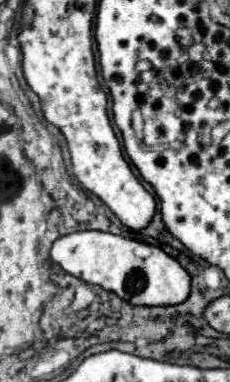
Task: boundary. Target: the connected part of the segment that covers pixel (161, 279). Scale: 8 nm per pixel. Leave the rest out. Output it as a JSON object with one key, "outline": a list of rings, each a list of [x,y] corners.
{"outline":[[[75,231],[71,235],[59,237],[53,243],[51,259],[61,265],[63,271],[113,291],[131,305],[179,305],[189,297],[191,289],[189,273],[173,257],[153,245],[113,233]]]}

